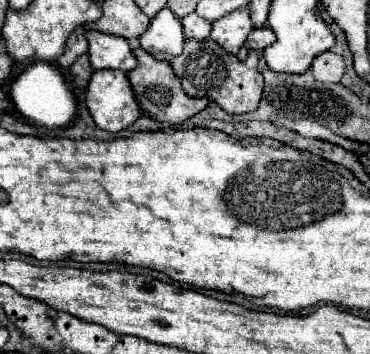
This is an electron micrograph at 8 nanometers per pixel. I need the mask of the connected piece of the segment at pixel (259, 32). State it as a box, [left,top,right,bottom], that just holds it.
[247,27,275,51]

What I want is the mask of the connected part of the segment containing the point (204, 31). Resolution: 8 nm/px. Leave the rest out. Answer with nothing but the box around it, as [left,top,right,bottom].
[181,13,211,41]

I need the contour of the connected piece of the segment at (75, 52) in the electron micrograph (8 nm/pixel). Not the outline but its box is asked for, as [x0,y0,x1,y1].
[57,27,87,67]

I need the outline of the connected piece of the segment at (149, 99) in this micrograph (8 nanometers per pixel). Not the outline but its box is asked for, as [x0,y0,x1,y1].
[129,47,209,123]

